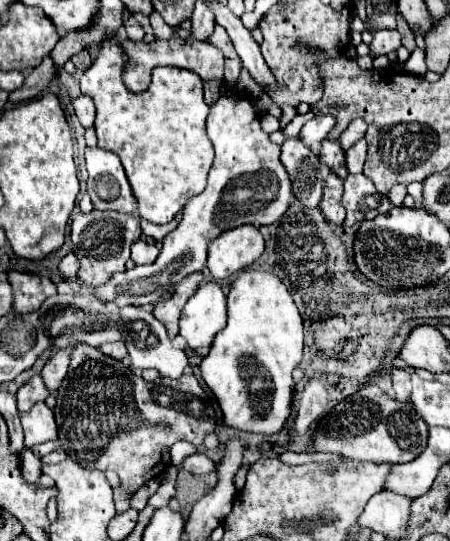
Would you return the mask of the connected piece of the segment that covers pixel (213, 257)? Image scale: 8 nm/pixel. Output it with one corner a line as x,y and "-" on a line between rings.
240,226
226,230
208,248
208,264
212,278
224,280
234,272
254,264
264,252
264,238
254,226

